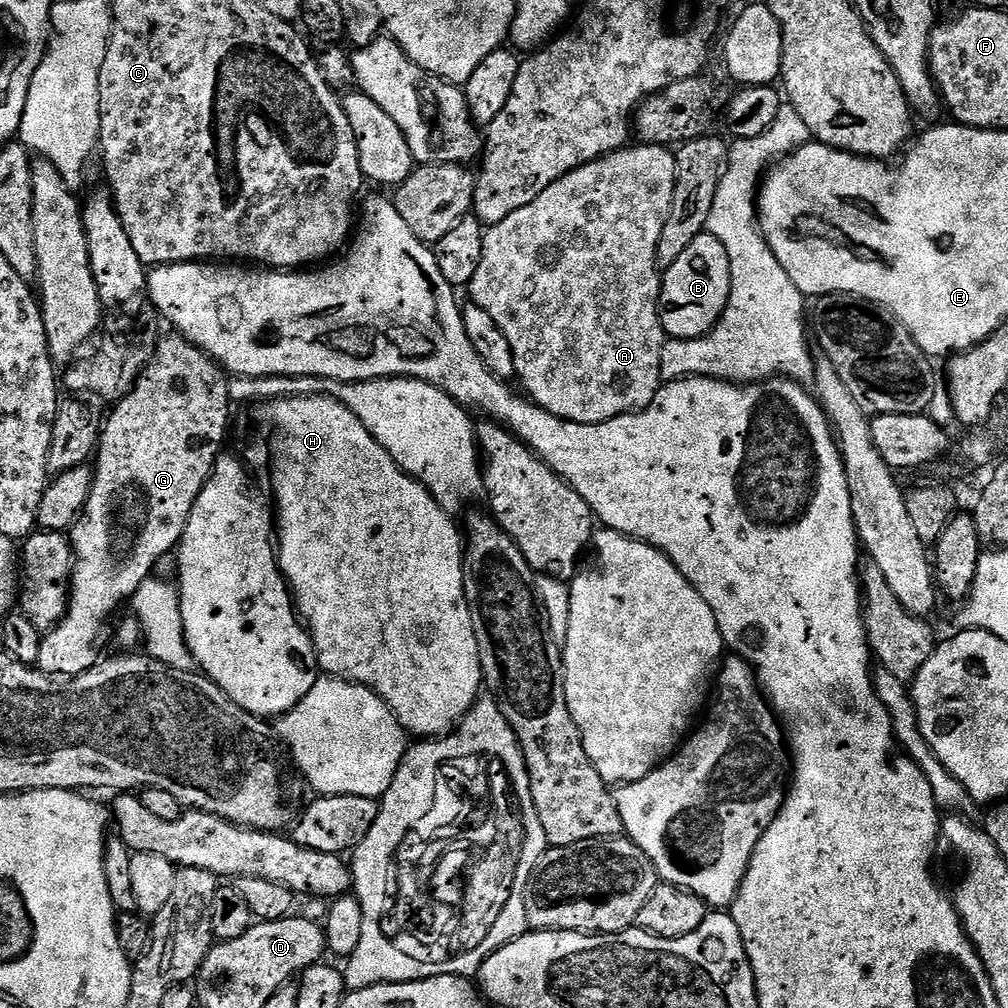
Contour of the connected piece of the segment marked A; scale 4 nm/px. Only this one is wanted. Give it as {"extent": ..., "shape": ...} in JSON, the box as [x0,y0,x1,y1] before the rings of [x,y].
{"extent":[470,144,676,424],"shape":[[[634,144],[580,164],[546,186],[546,190],[542,190],[542,194],[538,194],[538,198],[534,198],[530,206],[522,206],[522,210],[514,210],[510,218],[502,218],[502,222],[491,225],[484,233],[482,262],[478,262],[478,271],[474,273],[470,285],[471,303],[482,306],[482,310],[486,310],[486,314],[490,314],[494,322],[498,322],[498,330],[506,334],[506,342],[510,342],[510,350],[514,350],[515,379],[524,383],[523,391],[532,403],[575,424],[601,424],[610,418],[624,416],[627,412],[638,412],[641,408],[650,406],[662,386],[660,363],[666,337],[660,321],[662,272],[656,267],[656,251],[658,238],[662,238],[662,226],[666,226],[666,218],[670,218],[670,206],[674,202],[676,154],[671,147],[663,144]]]}

